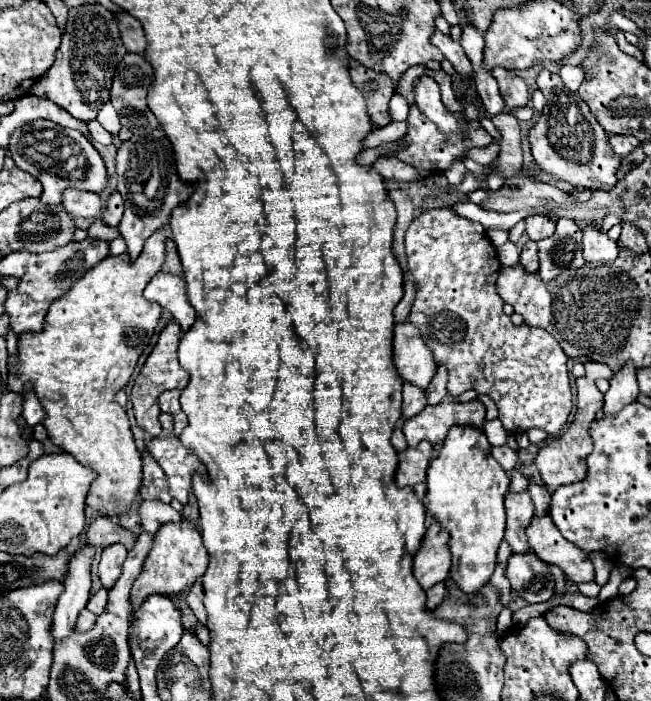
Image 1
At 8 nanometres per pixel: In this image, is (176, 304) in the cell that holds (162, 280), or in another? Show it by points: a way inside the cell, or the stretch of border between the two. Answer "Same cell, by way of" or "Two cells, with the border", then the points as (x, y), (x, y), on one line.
Same cell, by way of (176, 303)

